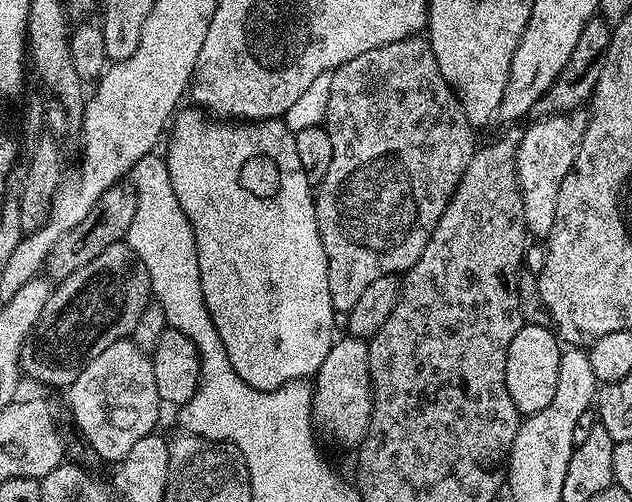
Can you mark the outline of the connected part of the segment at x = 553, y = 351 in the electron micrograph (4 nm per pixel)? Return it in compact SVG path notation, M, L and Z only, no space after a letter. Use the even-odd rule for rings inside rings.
M523 322L516 337L512 337L506 358L506 384L519 416L535 415L540 409L548 409L556 397L562 352L557 334L547 325Z

